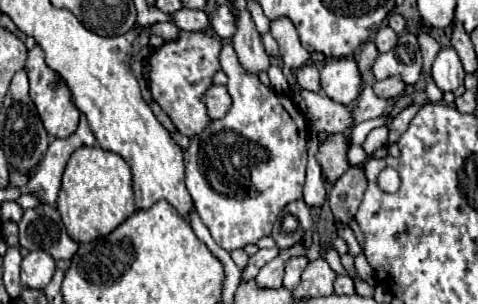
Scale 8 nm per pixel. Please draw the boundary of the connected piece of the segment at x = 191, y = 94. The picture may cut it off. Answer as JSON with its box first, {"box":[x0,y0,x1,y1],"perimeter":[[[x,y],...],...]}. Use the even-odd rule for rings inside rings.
{"box":[148,30,222,138],"perimeter":[[[180,30],[174,40],[164,42],[164,46],[154,50],[148,58],[148,84],[152,98],[170,116],[176,130],[188,138],[194,138],[210,124],[206,106],[200,98],[212,86],[210,80],[214,72],[220,70],[220,48],[222,40],[214,34]]]}

